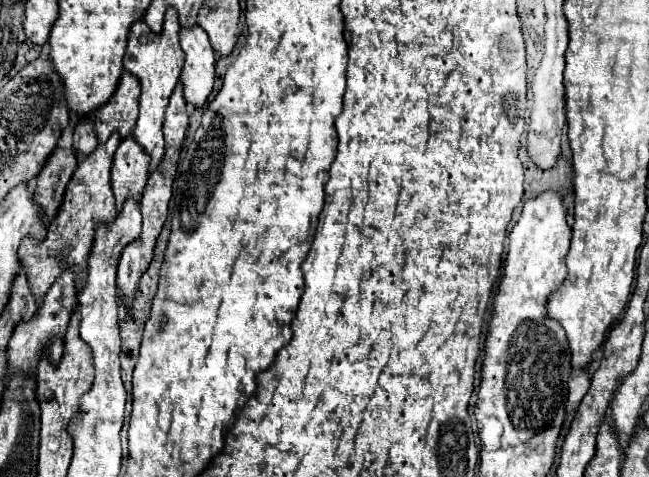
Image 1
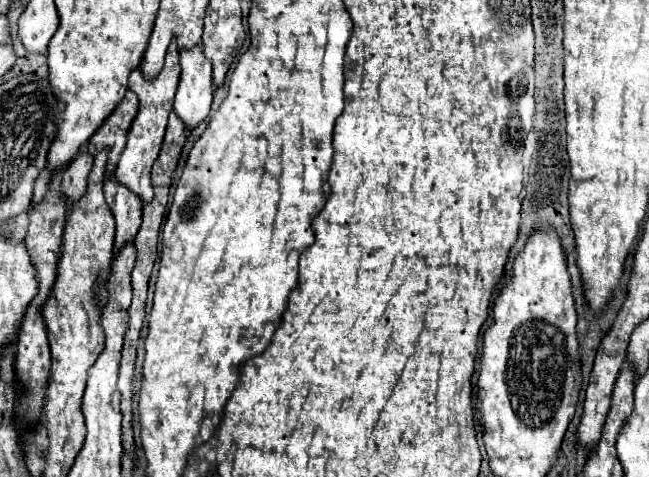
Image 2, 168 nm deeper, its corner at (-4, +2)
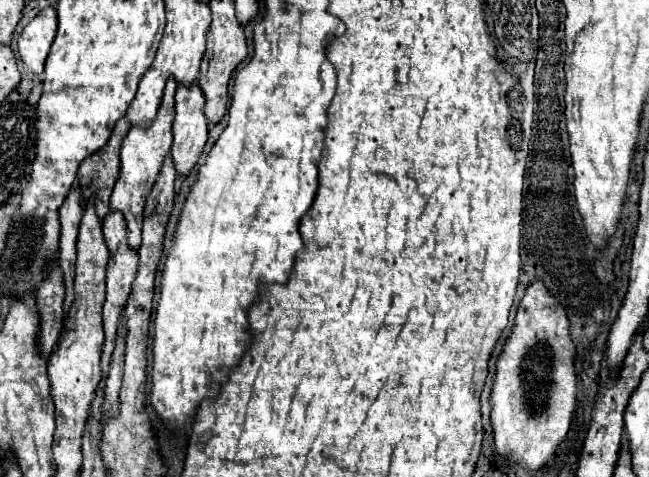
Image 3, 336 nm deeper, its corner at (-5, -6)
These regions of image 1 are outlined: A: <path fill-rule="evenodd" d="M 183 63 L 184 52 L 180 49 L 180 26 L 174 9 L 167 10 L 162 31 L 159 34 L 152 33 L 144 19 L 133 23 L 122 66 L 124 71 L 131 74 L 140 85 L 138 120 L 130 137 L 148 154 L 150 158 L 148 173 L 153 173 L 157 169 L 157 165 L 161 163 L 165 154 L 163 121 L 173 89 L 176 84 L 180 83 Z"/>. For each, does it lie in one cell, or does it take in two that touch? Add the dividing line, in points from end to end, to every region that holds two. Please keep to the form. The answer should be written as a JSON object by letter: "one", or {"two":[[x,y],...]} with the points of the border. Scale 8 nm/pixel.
{"A":"one"}

